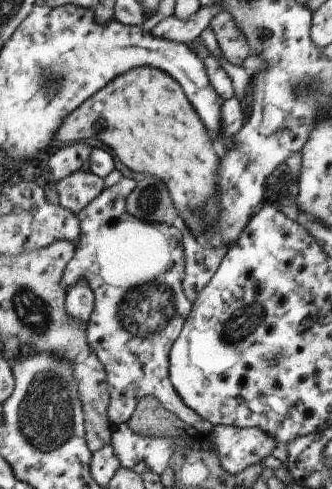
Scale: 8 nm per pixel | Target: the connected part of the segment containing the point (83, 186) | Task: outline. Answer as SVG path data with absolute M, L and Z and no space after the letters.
M80 170L51 185L59 194L59 205L78 213L105 189L104 179L93 172Z

